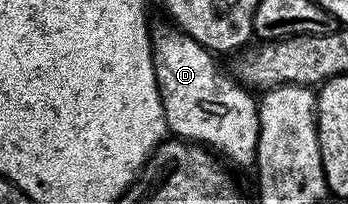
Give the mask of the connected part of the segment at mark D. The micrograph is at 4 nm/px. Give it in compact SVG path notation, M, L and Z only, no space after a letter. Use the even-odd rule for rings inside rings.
M175 26L167 27L161 32L158 30L152 32L152 57L169 133L185 142L215 150L229 165L251 165L256 159L256 143L260 133L260 109L257 97L243 84L233 79L225 69L224 73L216 65L217 57L203 48L194 38L190 38Z

